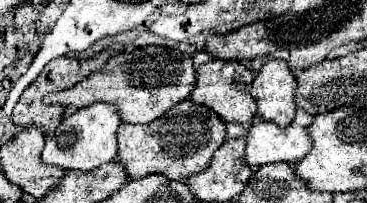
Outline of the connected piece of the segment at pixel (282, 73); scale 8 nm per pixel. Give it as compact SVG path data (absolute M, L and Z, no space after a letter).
M267 60L251 86L263 120L273 120L279 126L287 126L295 118L295 90L297 78L285 60Z

